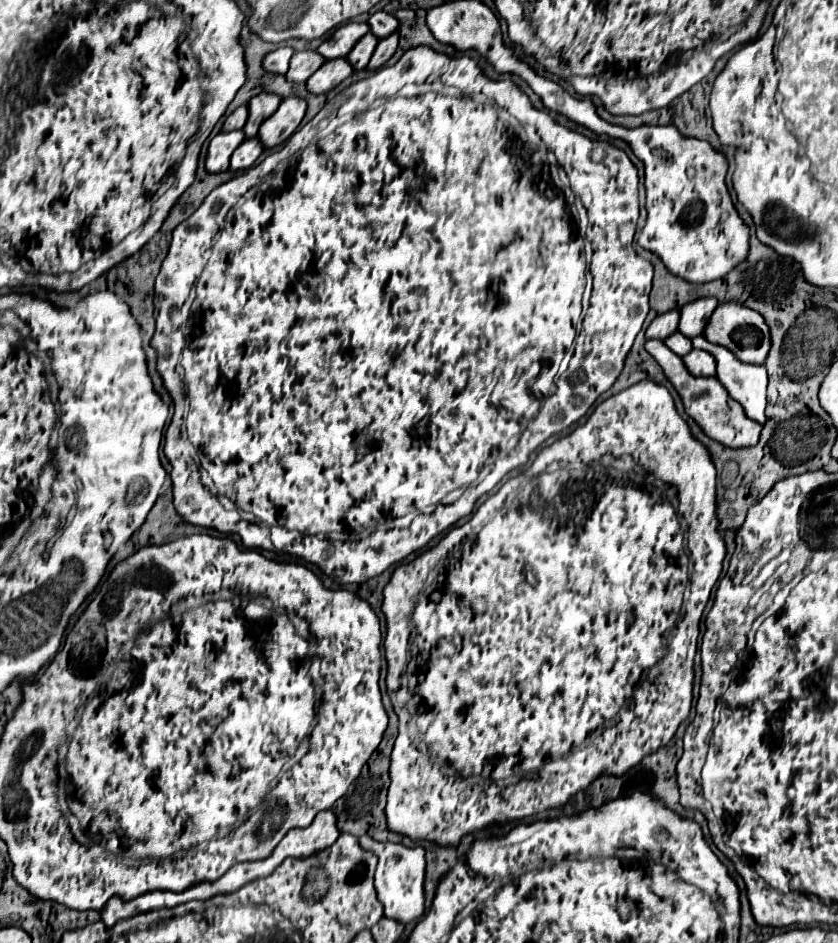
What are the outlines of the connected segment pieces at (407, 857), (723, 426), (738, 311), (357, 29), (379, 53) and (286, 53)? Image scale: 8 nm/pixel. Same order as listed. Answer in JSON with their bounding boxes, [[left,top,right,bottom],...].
[[359,837,425,925],[645,339,761,449],[703,303,771,365],[319,23,371,59],[367,33,399,71],[263,47,293,75]]

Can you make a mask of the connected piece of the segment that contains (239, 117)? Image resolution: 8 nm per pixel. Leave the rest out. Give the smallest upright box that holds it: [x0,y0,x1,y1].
[223,105,249,131]

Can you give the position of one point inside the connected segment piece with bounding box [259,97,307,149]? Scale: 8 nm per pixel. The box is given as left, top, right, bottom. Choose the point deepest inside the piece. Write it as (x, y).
(281, 125)

